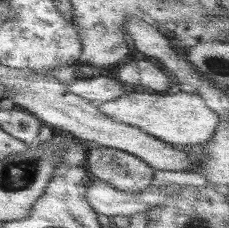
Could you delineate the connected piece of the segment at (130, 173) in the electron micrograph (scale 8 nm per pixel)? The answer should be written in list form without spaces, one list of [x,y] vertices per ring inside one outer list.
[[[98,147],[85,158],[88,175],[124,194],[140,194],[152,182],[153,169],[134,155],[121,150]]]

